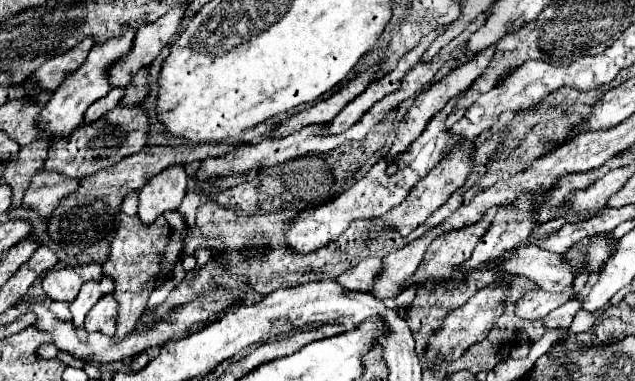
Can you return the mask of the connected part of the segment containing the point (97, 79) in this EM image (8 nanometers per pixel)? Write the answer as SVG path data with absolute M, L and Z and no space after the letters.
M127 23L127 25L121 27L121 35L109 37L109 39L93 45L93 49L91 49L89 57L85 59L85 63L77 71L69 73L69 77L61 83L61 87L55 91L55 95L51 97L51 101L41 111L41 115L39 115L39 127L45 131L45 135L61 139L67 133L71 133L73 129L77 129L77 125L83 123L83 115L85 115L87 107L93 101L105 97L105 93L109 93L109 89L111 89L109 69L111 69L111 65L115 65L117 61L125 59L131 53L133 41L135 41L135 33L137 33L137 29L133 29L133 25Z

